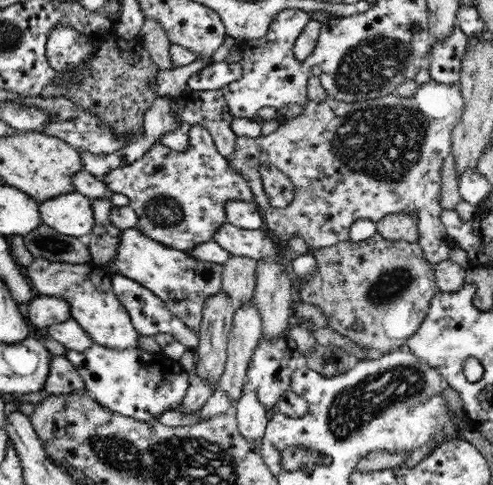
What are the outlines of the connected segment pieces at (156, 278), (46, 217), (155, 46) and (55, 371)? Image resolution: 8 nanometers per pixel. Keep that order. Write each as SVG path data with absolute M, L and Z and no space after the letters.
M136 228L122 230L114 262L105 268L110 274L122 273L129 279L139 282L166 303L168 311L188 329L197 333L201 328L204 306L208 298L221 292L220 276L223 265L200 261L188 255L187 251L167 247L157 240L152 240Z
M76 190L44 200L38 211L44 224L71 237L87 239L94 226L92 200Z
M154 18L145 19L144 26L140 28L137 36L141 38L144 47L148 49L154 66L159 69L172 69L169 51L172 44L168 39L168 33L163 29L160 22Z
M53 356L50 364L50 375L47 377L44 390L49 393L70 393L86 391L86 385L78 370L65 358L65 356Z

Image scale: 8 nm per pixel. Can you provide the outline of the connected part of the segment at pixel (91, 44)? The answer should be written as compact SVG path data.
M58 24L58 26L50 32L50 36L48 36L48 42L46 42L46 56L50 66L54 67L56 71L70 71L76 68L76 66L85 64L88 58L96 53L98 43L98 38L92 38L92 40L90 40L87 36L74 30L69 24Z

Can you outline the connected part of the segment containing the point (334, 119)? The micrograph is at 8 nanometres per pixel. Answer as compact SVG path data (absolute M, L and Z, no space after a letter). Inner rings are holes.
M430 79L417 86L414 96L401 98L389 95L383 98L358 102L339 102L328 98L322 103L308 102L300 116L283 119L271 134L258 138L238 136L233 155L229 158L233 168L254 193L257 206L270 232L283 243L294 237L302 237L312 250L331 247L349 240L351 224L356 220L372 220L377 223L385 216L396 213L418 215L418 243L424 257L436 265L448 260L448 252L454 241L447 234L439 219L441 192L441 166L451 154L451 132L460 122L464 110L464 98L459 83L446 84ZM260 166L273 166L281 170L294 185L294 198L286 208L270 204L262 186Z

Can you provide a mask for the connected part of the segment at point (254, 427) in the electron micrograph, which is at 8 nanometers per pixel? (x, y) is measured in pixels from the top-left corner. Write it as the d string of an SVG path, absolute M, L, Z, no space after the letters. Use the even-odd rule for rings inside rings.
M245 388L240 400L234 406L237 418L238 433L248 441L261 443L266 435L267 422L270 413L260 404L255 392Z

